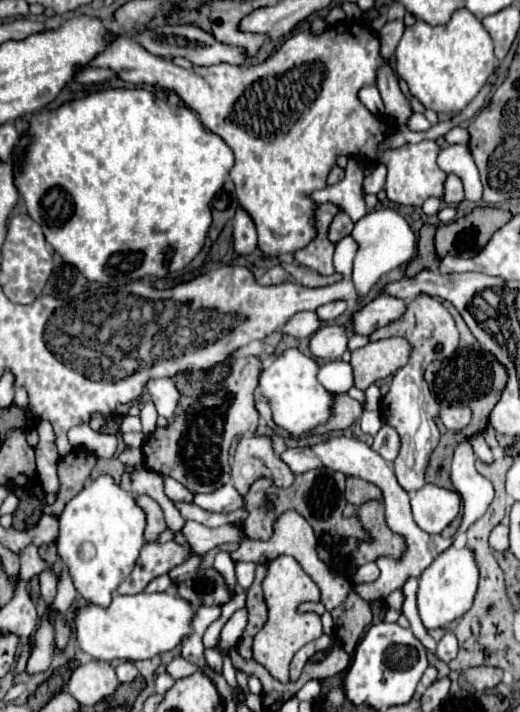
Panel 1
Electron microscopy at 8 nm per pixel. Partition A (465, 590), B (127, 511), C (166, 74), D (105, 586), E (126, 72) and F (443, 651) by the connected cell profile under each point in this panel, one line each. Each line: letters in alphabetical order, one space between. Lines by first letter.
A
B D
C E
F

